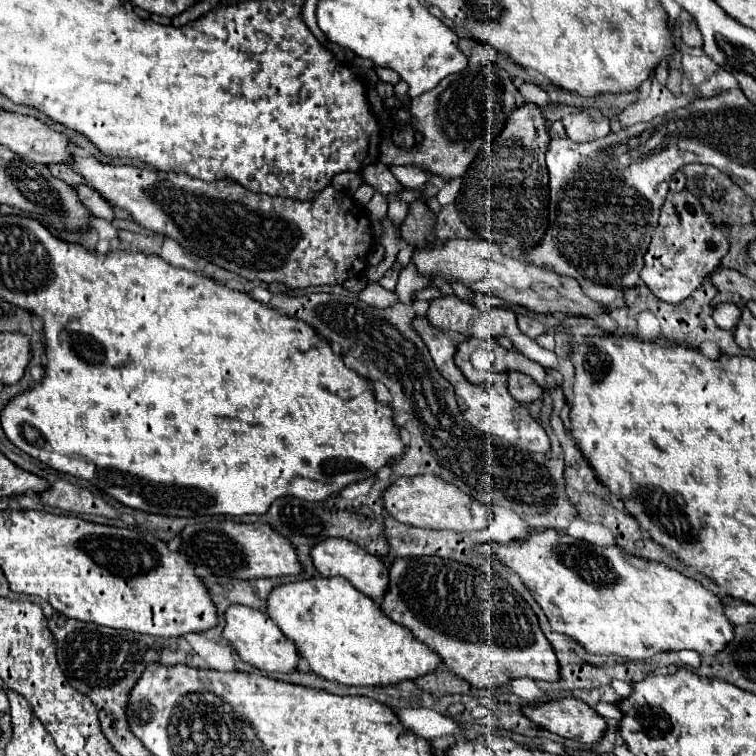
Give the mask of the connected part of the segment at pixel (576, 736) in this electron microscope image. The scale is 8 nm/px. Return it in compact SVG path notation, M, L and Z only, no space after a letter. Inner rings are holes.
M572 695L540 705L522 705L522 713L550 733L590 745L596 743L606 729L606 721L590 705Z

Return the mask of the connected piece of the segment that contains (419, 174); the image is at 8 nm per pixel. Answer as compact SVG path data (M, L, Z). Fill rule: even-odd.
M390 167L390 171L394 173L394 177L408 189L414 187L422 187L428 181L428 173L418 169L418 167Z

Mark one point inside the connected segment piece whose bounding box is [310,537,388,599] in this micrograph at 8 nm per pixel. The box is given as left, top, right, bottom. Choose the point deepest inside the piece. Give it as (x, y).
(333, 556)

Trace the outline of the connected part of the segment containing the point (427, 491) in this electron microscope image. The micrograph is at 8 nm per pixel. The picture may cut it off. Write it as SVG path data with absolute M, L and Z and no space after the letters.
M416 475L416 477L398 477L384 493L382 493L384 511L410 525L426 527L426 529L452 529L452 531L478 531L486 529L490 523L490 509L462 493L452 483L438 479L434 475Z

